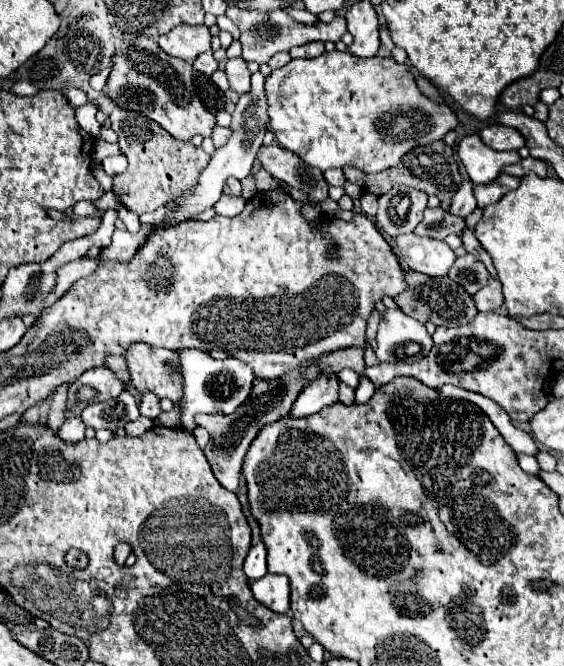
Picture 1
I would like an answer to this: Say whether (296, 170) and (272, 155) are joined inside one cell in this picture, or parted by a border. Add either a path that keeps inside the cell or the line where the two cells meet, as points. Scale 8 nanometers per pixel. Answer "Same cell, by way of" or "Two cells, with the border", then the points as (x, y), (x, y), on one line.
Same cell, by way of (284, 161)

